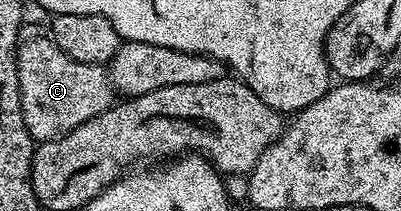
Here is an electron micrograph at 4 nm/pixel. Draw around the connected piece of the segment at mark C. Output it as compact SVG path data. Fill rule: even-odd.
M48 36L27 41L18 48L17 71L23 119L34 142L67 135L67 131L75 131L75 127L95 119L95 115L107 111L114 104L115 90L109 82L105 65L79 63L71 59L71 55L63 55Z

